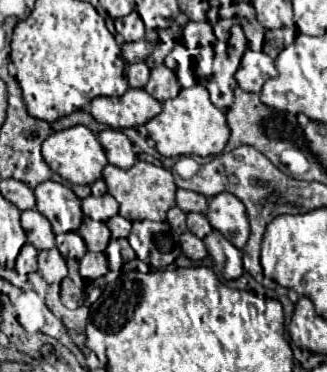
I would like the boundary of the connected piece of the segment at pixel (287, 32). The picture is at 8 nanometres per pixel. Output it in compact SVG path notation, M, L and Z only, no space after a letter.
M297 26L285 27L276 30L267 30L265 33L265 42L263 51L273 60L300 34Z

